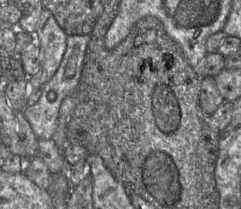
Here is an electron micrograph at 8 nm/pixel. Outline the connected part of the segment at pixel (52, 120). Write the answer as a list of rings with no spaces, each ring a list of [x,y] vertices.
[[[67,35],[66,52],[56,73],[46,83],[40,99],[33,105],[27,105],[22,111],[39,139],[51,139],[53,137],[58,126],[61,104],[78,87],[90,39],[90,35]]]

